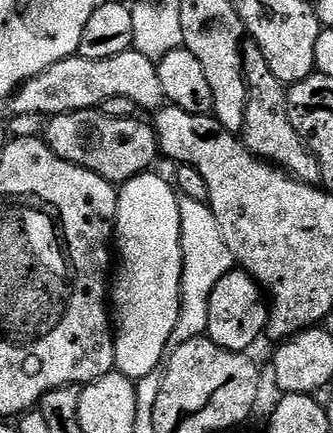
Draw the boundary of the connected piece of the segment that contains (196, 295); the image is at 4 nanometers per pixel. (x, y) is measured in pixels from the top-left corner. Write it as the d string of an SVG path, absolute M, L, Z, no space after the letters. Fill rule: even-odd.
M179 197L178 203L182 237L182 303L176 328L172 328L172 336L168 336L167 355L176 352L180 344L188 344L188 340L196 340L206 334L208 300L212 300L216 284L220 284L220 280L224 280L224 276L228 276L236 266L232 252L228 252L228 244L224 244L224 236L220 236L220 224L216 224L216 216L209 205L184 197ZM190 210L194 210L194 230L190 230Z

